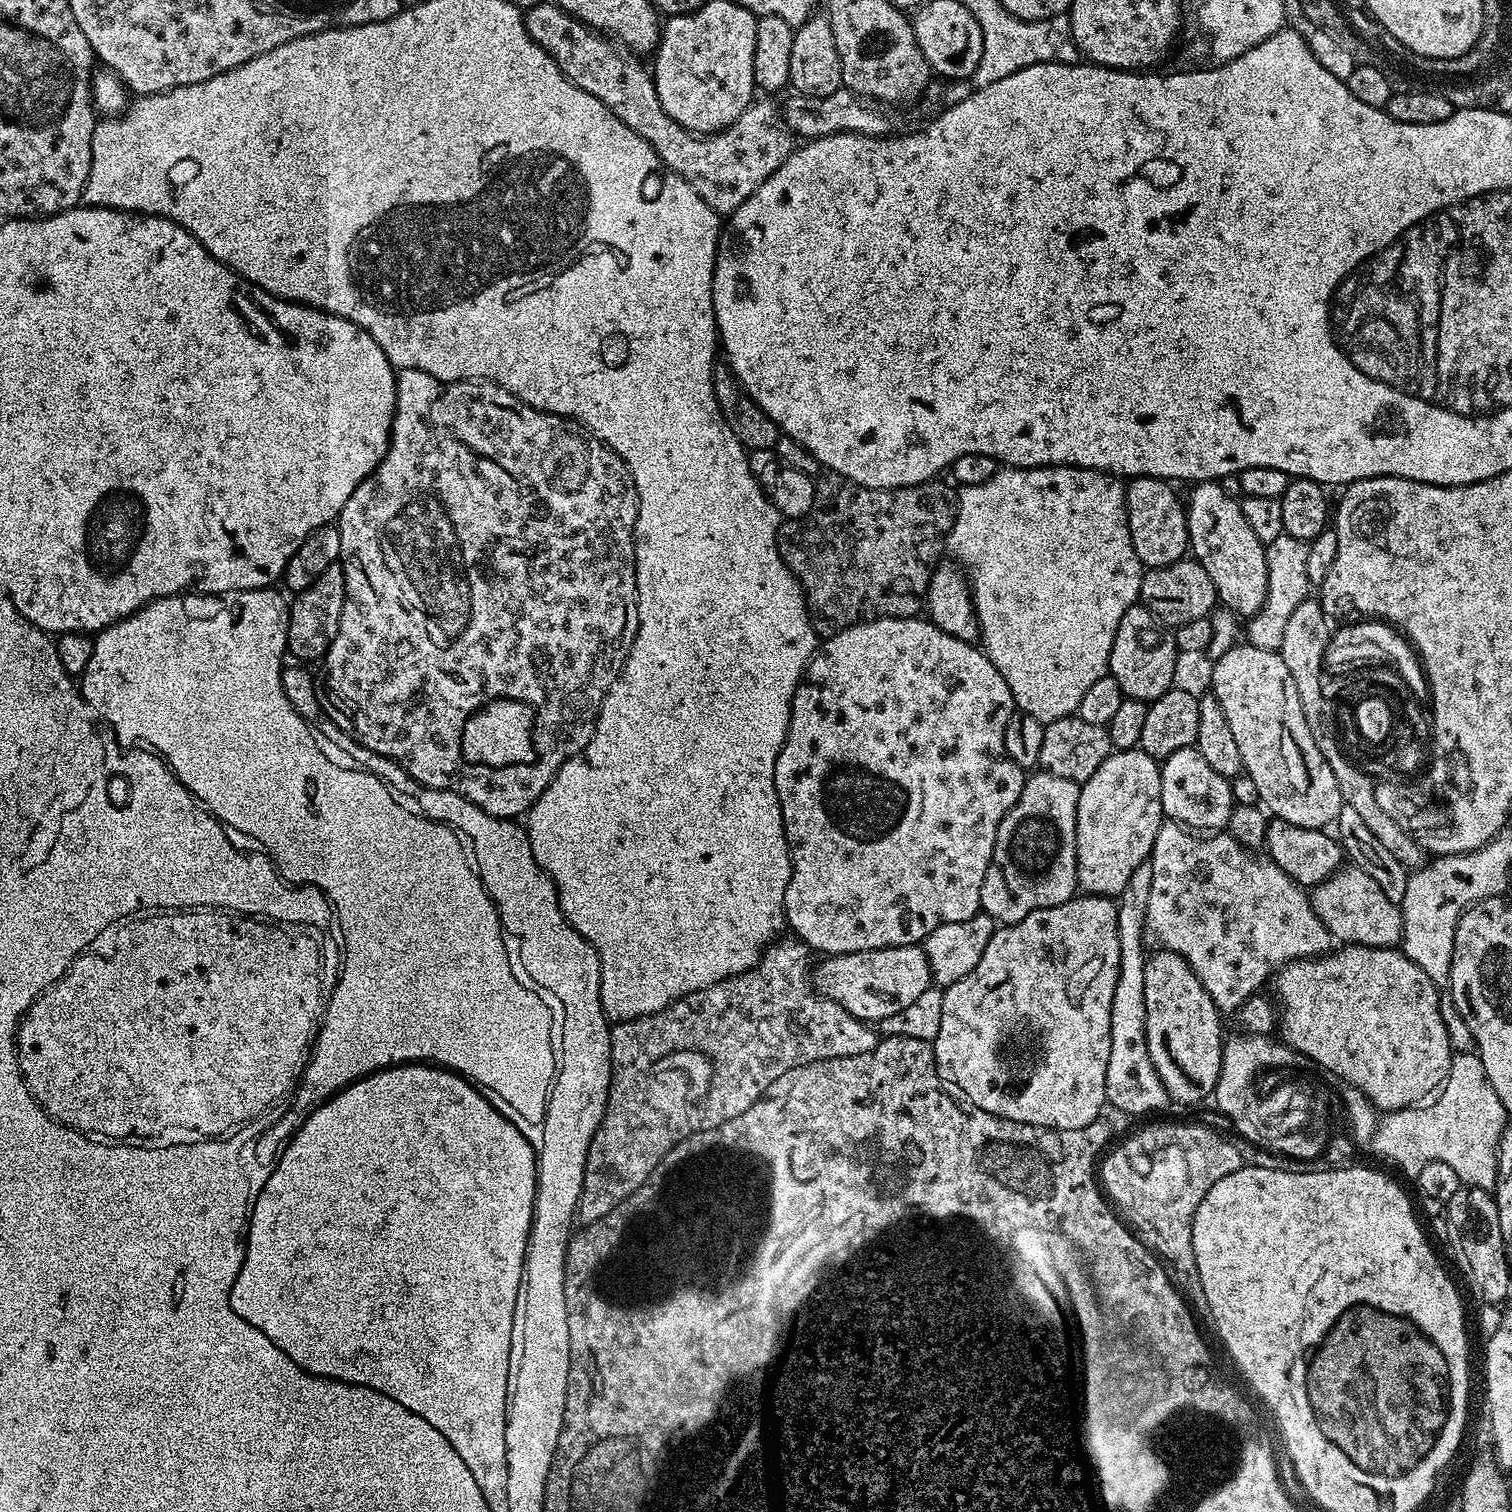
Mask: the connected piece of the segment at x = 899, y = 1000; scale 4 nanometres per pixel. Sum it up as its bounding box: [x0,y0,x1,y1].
[811,944,933,1022]

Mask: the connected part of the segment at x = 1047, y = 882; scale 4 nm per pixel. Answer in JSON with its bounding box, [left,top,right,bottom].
[980,770,1080,925]

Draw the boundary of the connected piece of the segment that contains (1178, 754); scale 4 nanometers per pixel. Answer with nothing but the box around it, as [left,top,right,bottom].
[1160,746,1236,832]

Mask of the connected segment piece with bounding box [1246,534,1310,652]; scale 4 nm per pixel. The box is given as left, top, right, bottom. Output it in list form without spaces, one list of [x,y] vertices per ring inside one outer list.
[[[1277,534],[1271,541],[1267,541],[1266,554],[1266,582],[1268,593],[1266,602],[1254,616],[1246,620],[1247,643],[1258,646],[1258,650],[1277,651],[1282,646],[1282,634],[1286,631],[1286,622],[1295,608],[1302,606],[1302,602],[1309,599],[1310,585],[1306,574],[1306,554],[1309,541],[1299,540],[1293,536]]]

